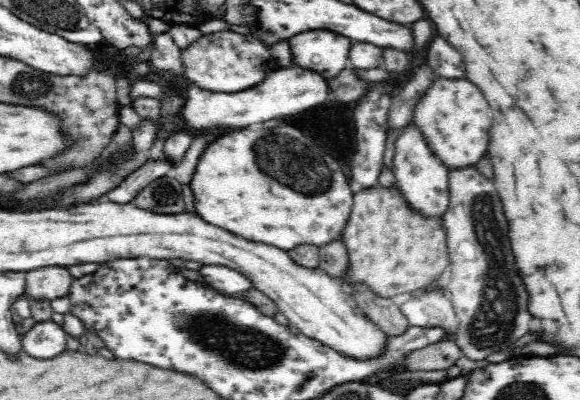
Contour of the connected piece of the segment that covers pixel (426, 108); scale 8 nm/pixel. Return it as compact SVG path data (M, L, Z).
M439 77L423 95L415 107L413 124L421 128L435 157L449 168L460 168L480 161L487 151L489 129L493 125L493 113L483 93L465 78L449 79Z

